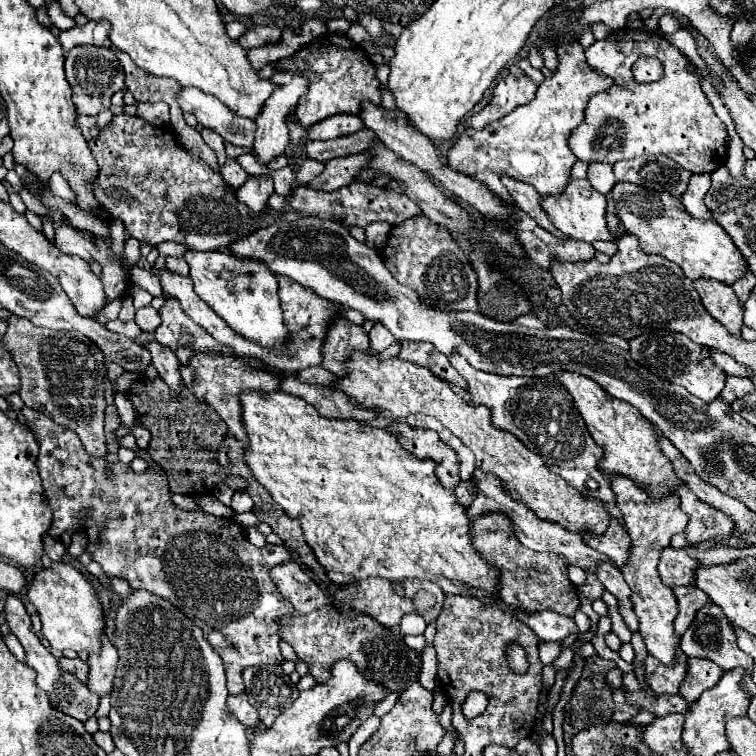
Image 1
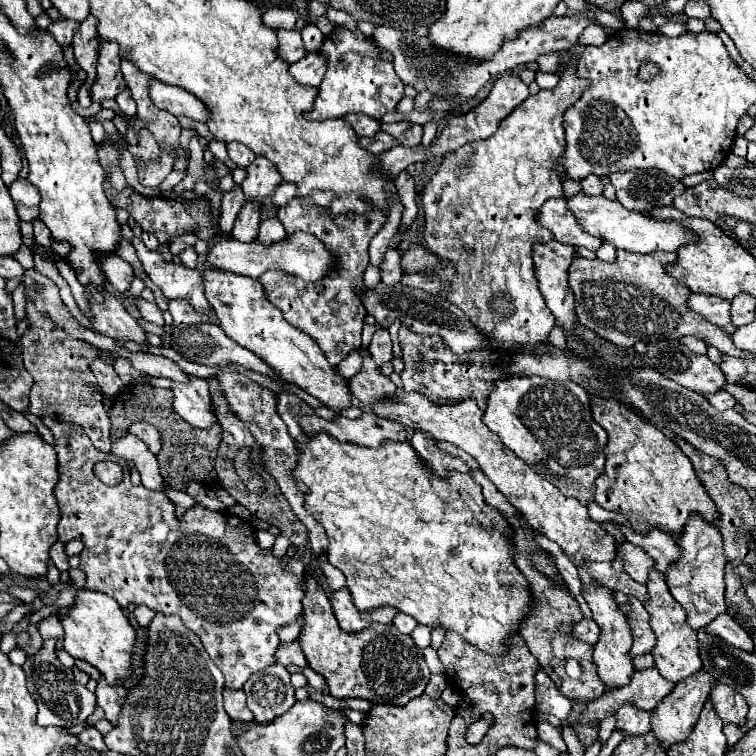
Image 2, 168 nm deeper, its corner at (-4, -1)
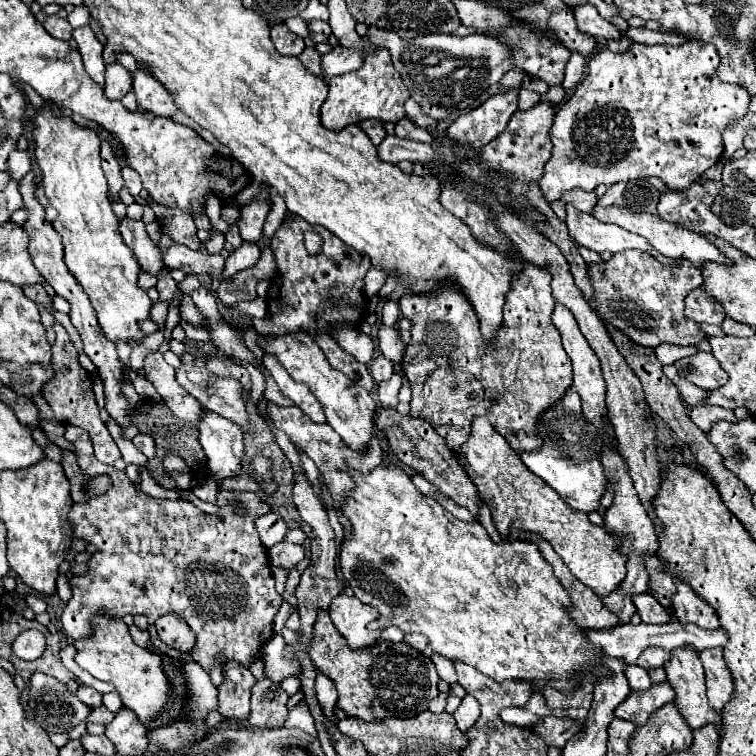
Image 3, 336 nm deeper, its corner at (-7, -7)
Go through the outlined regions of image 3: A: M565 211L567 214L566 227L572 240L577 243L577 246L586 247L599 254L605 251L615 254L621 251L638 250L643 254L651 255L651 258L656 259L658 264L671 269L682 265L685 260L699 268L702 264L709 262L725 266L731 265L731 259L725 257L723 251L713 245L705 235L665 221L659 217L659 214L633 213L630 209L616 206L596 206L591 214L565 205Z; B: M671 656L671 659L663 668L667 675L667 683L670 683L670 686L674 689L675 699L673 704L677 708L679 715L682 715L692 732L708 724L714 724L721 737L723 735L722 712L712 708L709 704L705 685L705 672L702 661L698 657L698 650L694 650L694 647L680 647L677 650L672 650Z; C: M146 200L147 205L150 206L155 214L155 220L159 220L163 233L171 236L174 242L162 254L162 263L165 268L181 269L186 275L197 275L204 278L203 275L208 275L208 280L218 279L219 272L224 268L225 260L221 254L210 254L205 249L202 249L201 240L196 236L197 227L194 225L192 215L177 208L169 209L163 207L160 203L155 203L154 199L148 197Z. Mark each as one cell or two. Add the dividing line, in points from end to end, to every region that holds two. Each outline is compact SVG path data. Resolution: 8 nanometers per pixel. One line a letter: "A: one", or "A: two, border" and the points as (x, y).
A: two, border (593, 213), (603, 222), (639, 234), (659, 252), (682, 262)
B: one
C: two, border (174, 242), (180, 242), (189, 248), (201, 249)

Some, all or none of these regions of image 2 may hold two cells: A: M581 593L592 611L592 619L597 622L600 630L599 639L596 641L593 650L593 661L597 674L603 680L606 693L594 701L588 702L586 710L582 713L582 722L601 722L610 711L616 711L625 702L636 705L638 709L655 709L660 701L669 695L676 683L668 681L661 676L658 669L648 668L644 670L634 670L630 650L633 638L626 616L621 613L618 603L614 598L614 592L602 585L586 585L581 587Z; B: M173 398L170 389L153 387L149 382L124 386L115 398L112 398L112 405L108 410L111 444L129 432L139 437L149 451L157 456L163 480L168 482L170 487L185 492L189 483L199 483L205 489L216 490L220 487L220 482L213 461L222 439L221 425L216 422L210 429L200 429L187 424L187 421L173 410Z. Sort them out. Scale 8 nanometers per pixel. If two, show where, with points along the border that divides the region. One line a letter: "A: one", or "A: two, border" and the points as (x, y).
A: two, border (634, 670), (626, 684), (606, 690)
B: two, border (128, 431), (128, 427), (133, 422), (148, 422), (159, 433), (160, 448), (157, 455)

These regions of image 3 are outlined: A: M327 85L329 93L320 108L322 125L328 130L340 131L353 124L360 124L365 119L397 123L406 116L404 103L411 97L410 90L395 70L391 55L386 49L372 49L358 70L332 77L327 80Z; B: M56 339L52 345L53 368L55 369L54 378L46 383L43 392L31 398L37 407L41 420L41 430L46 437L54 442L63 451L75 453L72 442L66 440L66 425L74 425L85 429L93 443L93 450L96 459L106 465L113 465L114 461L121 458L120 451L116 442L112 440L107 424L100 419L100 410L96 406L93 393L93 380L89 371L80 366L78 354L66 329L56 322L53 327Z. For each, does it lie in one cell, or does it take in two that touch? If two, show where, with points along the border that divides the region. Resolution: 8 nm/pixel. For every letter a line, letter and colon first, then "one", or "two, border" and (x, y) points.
A: one
B: two, border (41, 393), (53, 414), (65, 425)

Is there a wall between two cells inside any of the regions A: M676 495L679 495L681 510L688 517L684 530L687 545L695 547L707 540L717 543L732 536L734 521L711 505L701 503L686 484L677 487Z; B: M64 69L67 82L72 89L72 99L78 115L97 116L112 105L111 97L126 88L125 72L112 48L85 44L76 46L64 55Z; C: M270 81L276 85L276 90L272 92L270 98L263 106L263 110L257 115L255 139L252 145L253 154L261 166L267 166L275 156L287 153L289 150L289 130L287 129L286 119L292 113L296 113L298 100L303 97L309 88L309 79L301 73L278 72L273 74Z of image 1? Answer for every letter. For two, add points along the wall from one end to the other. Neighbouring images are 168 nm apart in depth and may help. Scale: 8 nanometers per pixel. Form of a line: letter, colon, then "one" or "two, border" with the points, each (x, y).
A: one
B: one
C: one

